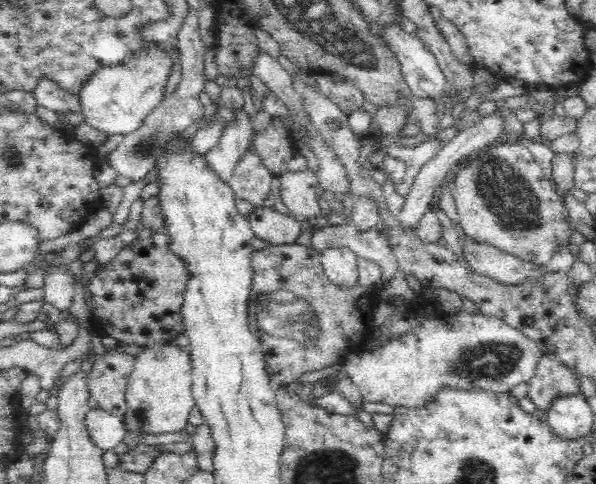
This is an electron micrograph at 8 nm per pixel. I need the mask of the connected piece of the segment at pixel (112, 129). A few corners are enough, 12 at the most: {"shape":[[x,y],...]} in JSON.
{"shape":[[176,47],[100,67],[76,93],[83,122],[127,135],[161,103]]}

